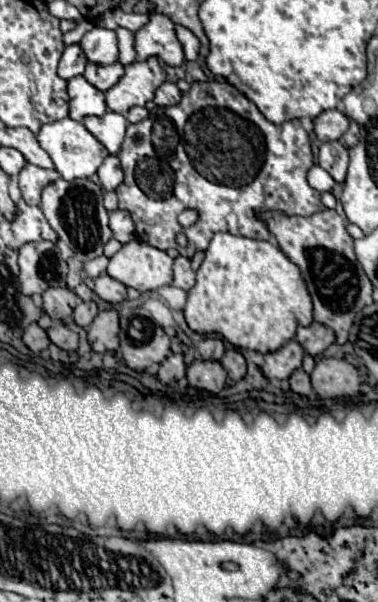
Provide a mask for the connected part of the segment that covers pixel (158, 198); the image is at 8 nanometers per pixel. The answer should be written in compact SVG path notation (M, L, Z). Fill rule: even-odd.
M192 83L190 91L184 93L178 105L156 107L142 123L128 125L120 163L124 169L124 183L116 189L118 207L130 211L136 237L150 247L166 251L170 247L180 249L174 235L182 231L188 237L188 247L180 249L180 253L188 259L192 259L196 251L204 251L212 235L218 231L268 241L272 235L266 227L266 219L260 217L262 211L282 211L284 215L310 217L324 209L320 193L306 181L306 173L314 163L308 133L302 129L300 121L292 119L282 125L266 121L256 105L230 83ZM184 209L198 211L198 231L186 231L178 223L178 213Z

